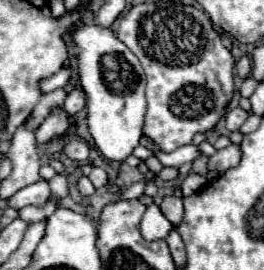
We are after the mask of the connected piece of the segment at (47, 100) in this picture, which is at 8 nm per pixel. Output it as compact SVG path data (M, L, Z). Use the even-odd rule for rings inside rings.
M57 89L57 91L51 91L51 93L41 95L41 101L39 101L39 103L37 103L37 107L33 109L31 119L29 119L27 127L29 127L29 129L39 127L39 125L41 125L41 121L49 115L49 111L51 111L53 107L63 107L65 95L67 95L67 93L65 93L65 89Z

